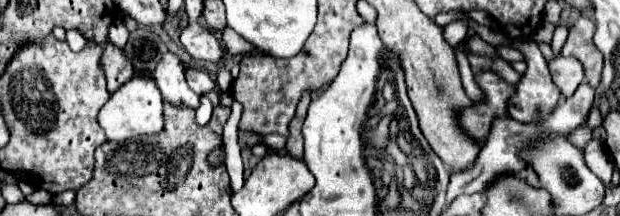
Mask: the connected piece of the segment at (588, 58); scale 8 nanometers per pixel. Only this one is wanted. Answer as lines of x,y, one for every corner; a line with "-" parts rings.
579,18
571,30
569,38
561,50
563,56
575,56
583,68
585,68
585,80
597,88
601,82
601,70
603,70
603,54
593,44
595,24
589,18

